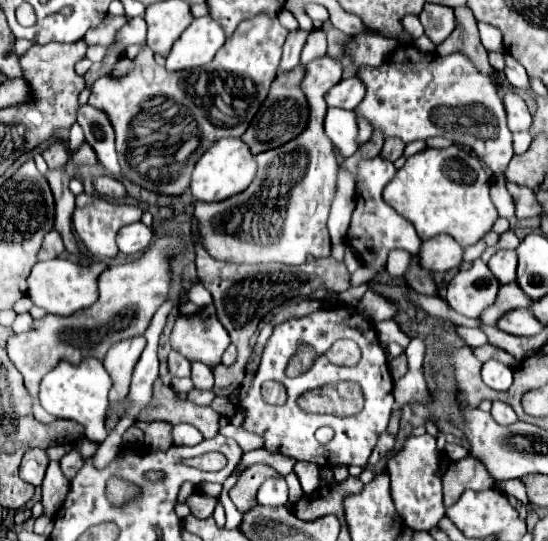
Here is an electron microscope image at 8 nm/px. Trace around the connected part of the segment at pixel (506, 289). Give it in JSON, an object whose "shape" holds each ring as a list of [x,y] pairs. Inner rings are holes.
{"shape":[[[511,282],[511,284],[505,284],[501,286],[499,290],[499,296],[495,300],[495,304],[491,308],[487,308],[487,312],[481,316],[481,320],[487,324],[487,326],[495,326],[497,320],[511,312],[511,310],[517,310],[517,308],[531,308],[531,298],[519,288],[517,282]]]}

